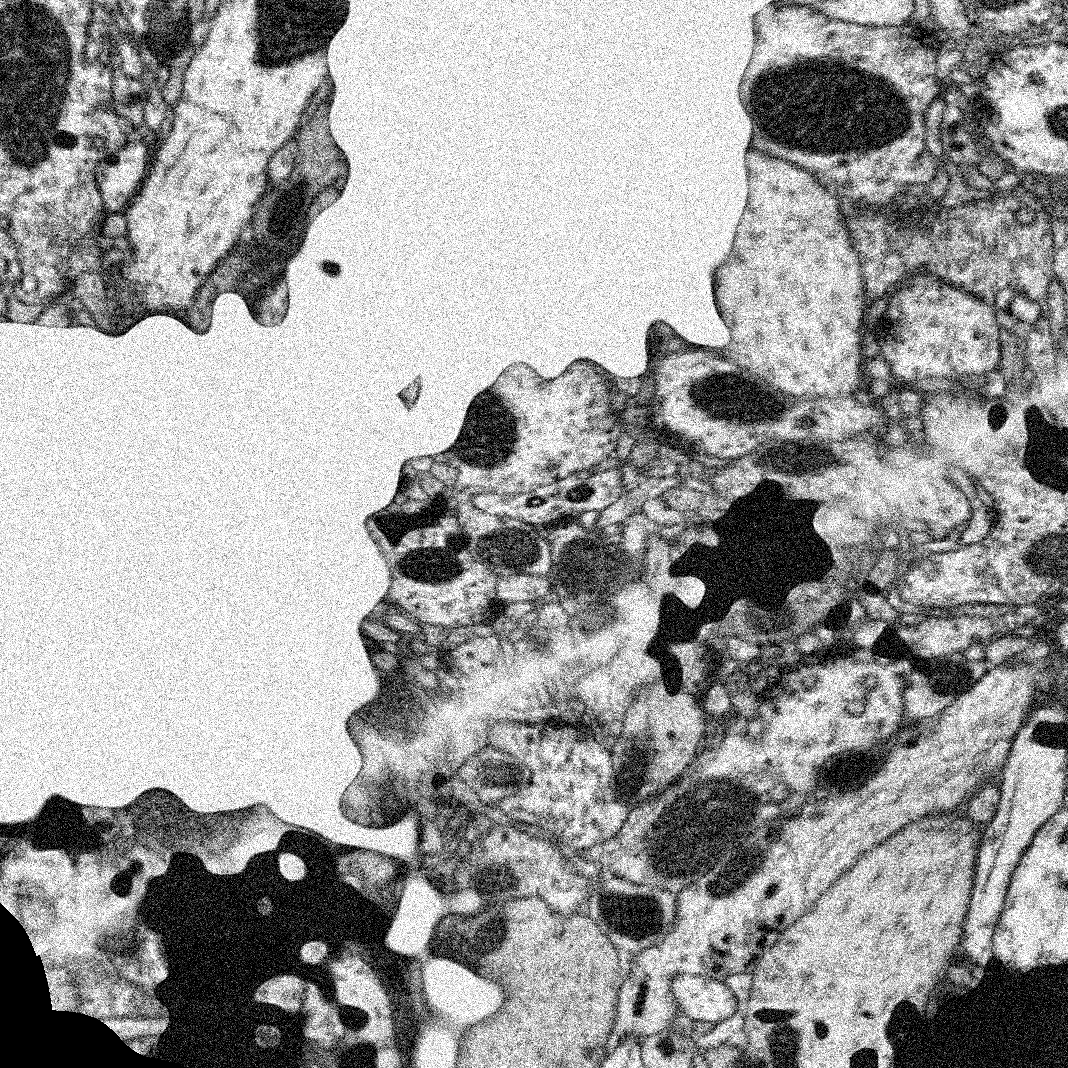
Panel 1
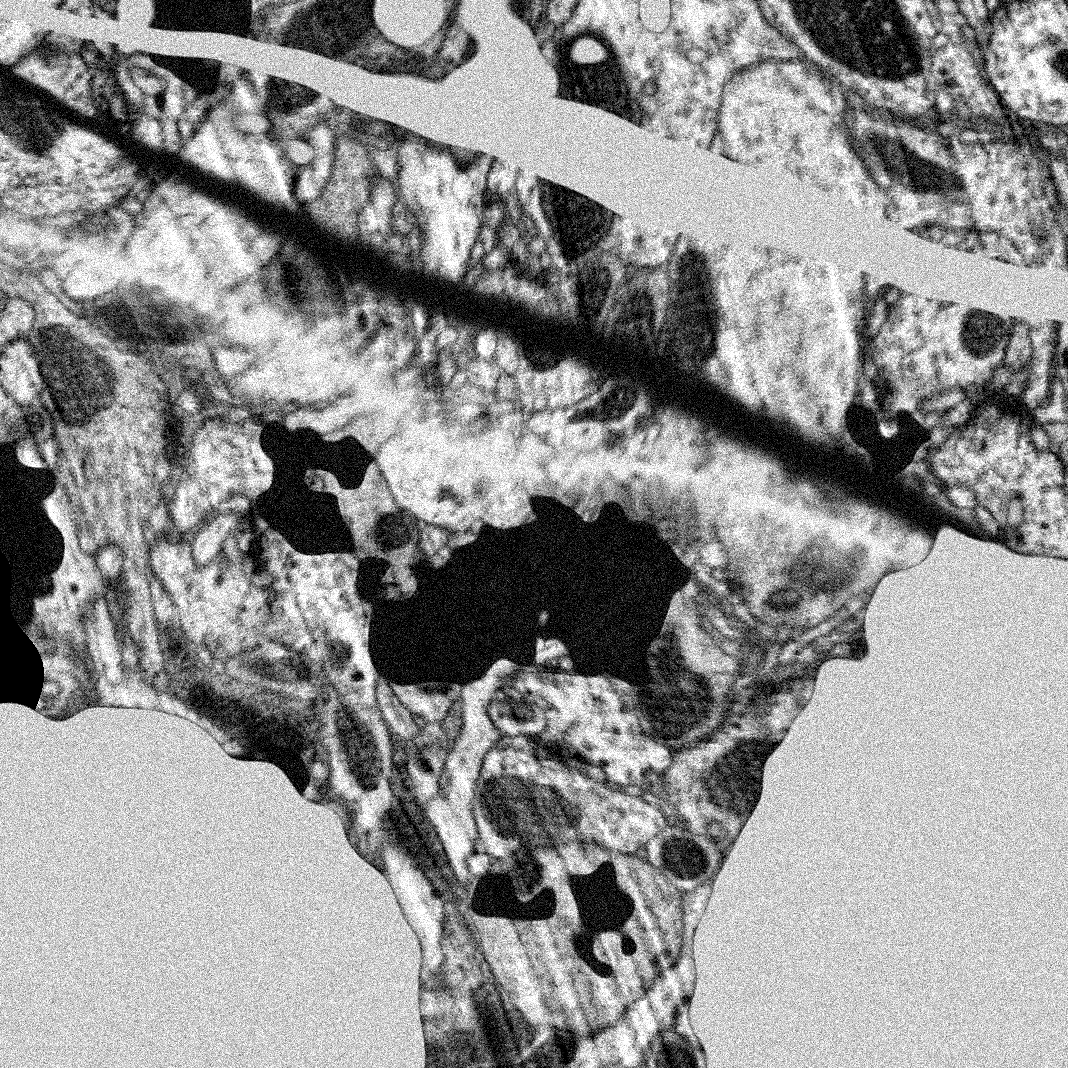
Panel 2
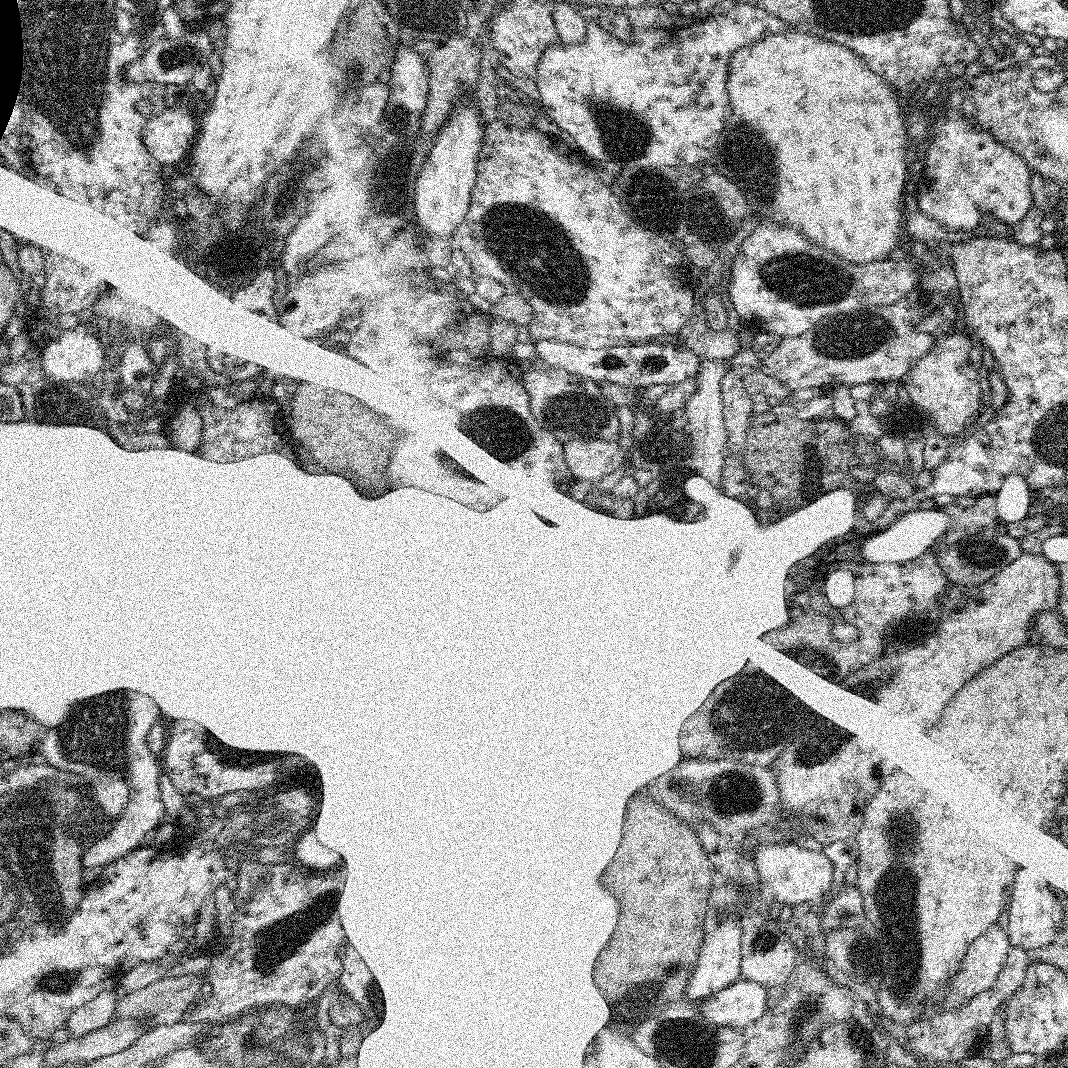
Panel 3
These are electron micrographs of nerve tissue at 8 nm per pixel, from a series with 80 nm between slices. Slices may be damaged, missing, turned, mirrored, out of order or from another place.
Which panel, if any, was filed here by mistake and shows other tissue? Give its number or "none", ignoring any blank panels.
none

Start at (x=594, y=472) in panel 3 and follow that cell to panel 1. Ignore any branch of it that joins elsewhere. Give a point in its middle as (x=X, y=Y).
(x=513, y=588)

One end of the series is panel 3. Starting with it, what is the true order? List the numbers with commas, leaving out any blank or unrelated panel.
3, 1, 2

